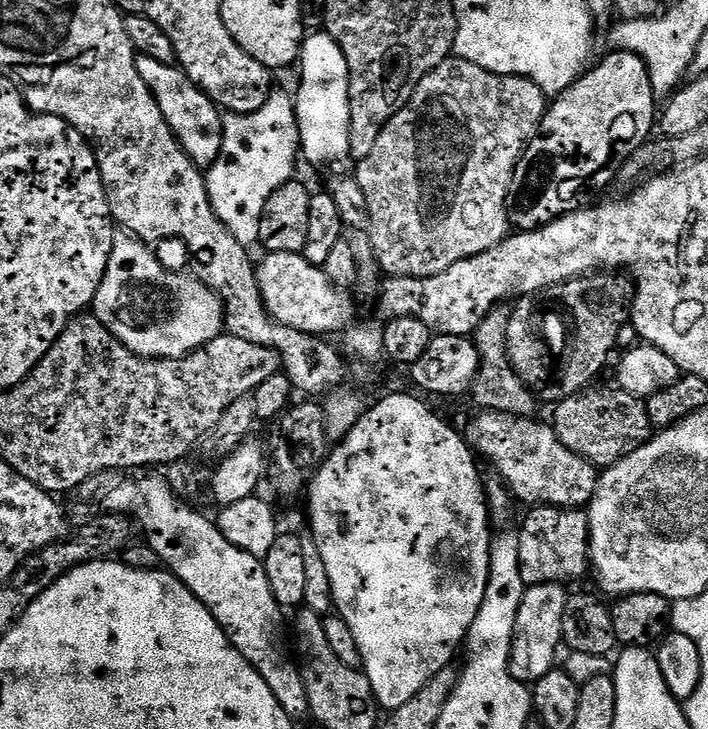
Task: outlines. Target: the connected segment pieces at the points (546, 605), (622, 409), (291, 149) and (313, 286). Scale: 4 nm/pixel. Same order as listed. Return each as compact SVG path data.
M536 584L525 589L514 626L512 653L508 659L514 679L532 686L557 667L556 651L562 648L562 614L568 597L567 589L561 584Z
M615 391L576 394L556 408L554 427L562 443L597 466L619 465L630 453L643 448L654 432L647 403L639 395Z
M280 88L273 89L260 110L224 116L222 150L207 171L207 192L215 214L246 246L259 241L262 214L274 190L293 179L299 142L295 99Z
M270 252L263 257L264 261L259 261L256 269L256 280L260 283L260 297L264 300L266 310L271 316L279 321L280 324L286 324L291 328L298 330L299 332L311 332L313 334L329 334L328 332L337 332L337 334L343 333L346 328L349 327L357 319L356 316L356 304L352 301L352 292L338 287L334 282L330 280L327 274L324 272L323 267L316 267L306 260L304 255L295 252L294 254L286 254L285 252Z

